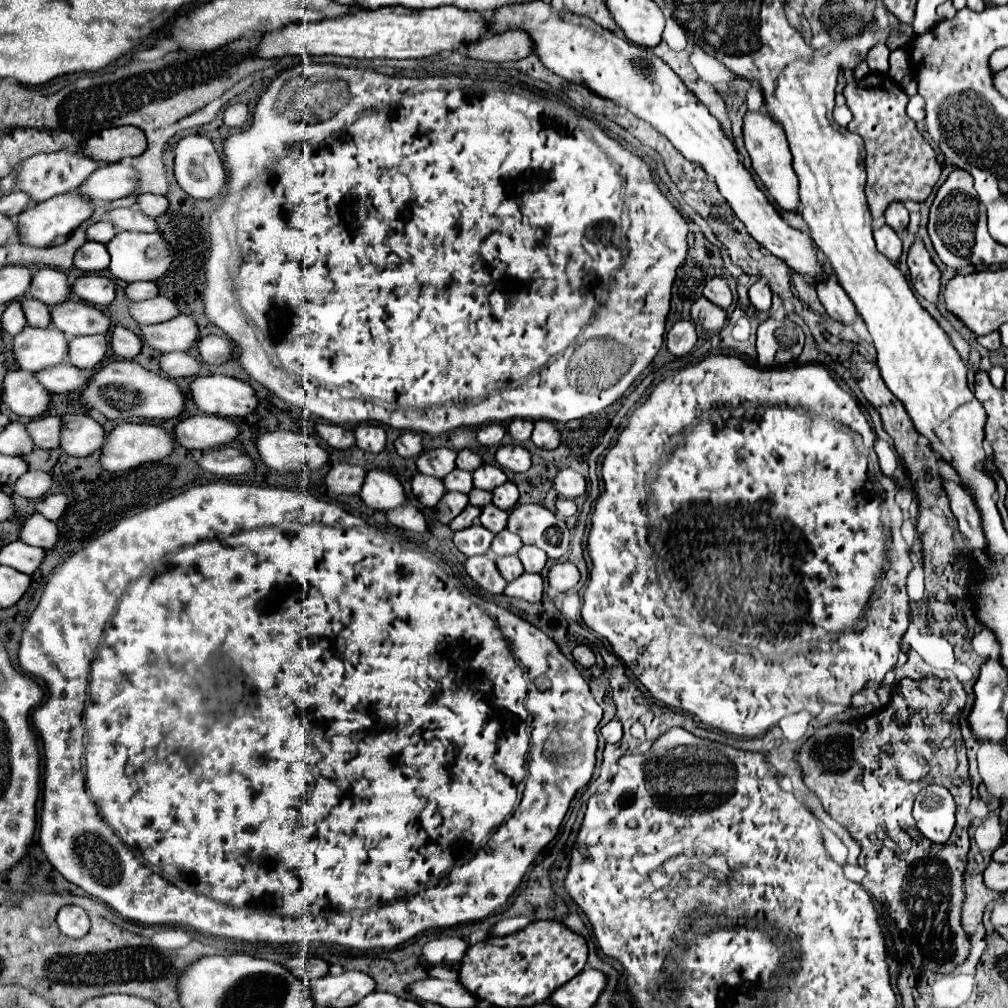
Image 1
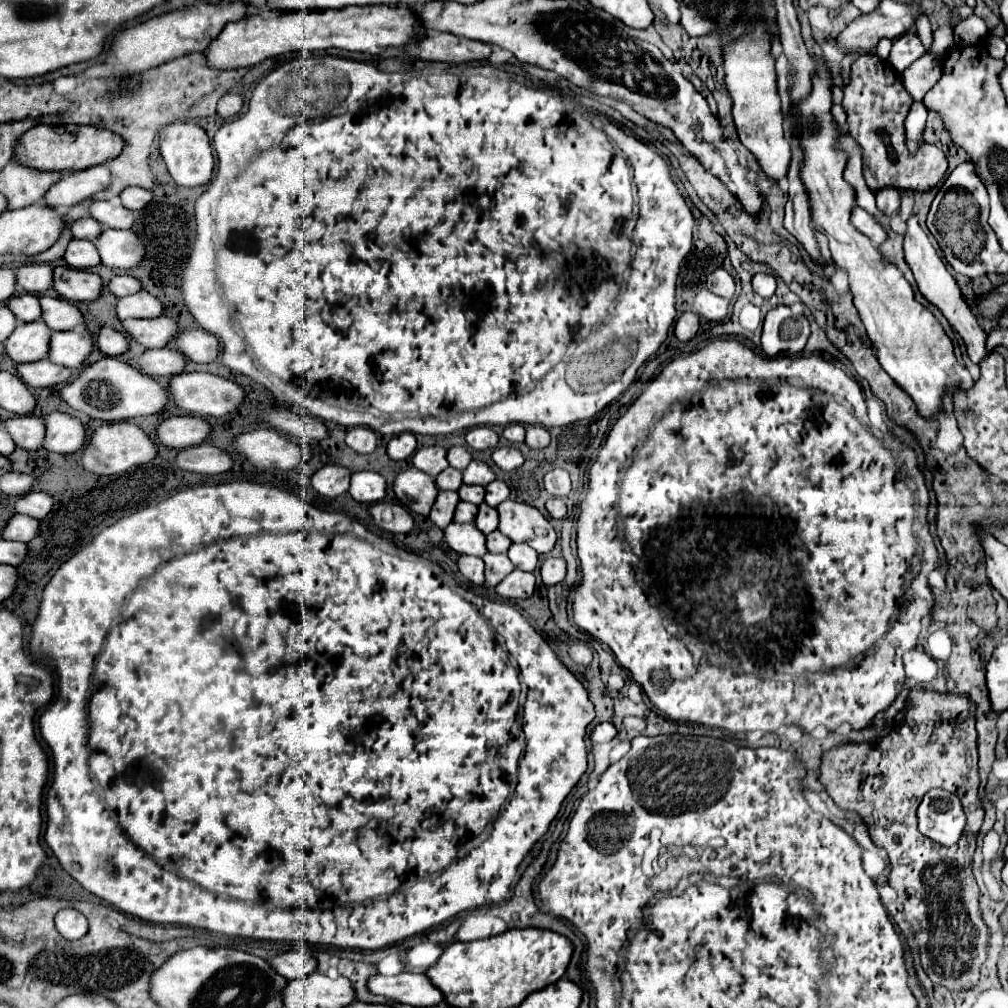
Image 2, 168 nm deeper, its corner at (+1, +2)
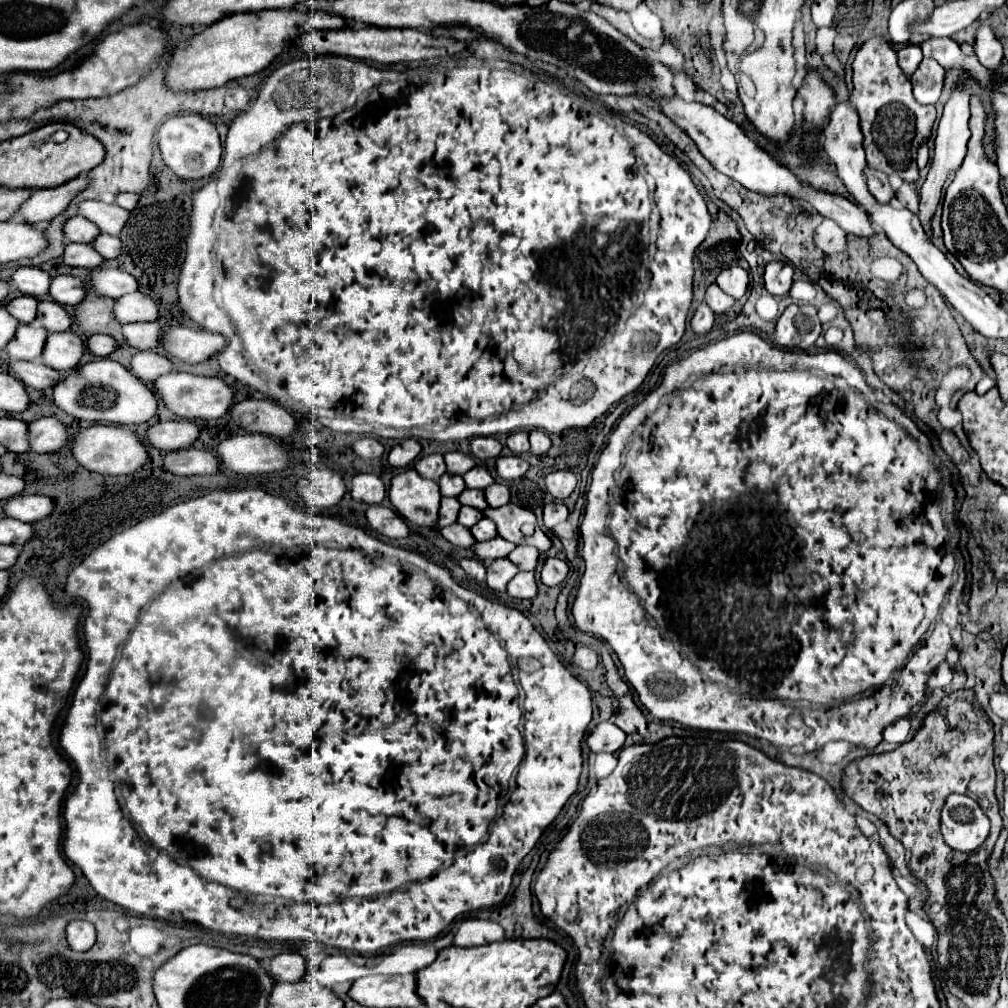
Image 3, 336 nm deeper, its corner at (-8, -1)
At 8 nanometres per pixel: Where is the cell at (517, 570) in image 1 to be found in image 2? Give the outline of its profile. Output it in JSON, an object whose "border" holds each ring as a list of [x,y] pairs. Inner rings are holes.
{"border":[[[485,553],[483,561],[485,561],[485,585],[487,587],[495,587],[499,581],[503,581],[503,577],[507,577],[515,569],[507,555]]]}

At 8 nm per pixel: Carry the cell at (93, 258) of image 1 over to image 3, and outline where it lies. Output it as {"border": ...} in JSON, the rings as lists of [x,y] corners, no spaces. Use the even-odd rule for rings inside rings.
{"border":[[[70,242],[64,250],[64,264],[68,266],[78,266],[78,268],[98,268],[104,258],[94,250],[92,244],[76,244],[76,242]]]}

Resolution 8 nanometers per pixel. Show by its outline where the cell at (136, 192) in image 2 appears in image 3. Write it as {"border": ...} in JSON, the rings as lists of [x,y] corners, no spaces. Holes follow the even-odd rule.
{"border":[[[118,194],[116,204],[122,206],[122,208],[126,208],[126,210],[134,210],[136,204],[138,204],[138,200],[140,200],[138,194]]]}

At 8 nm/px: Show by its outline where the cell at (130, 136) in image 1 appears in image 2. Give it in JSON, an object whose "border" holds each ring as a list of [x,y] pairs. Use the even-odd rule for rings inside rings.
{"border":[[[37,125],[25,131],[17,145],[13,147],[15,151],[15,161],[19,165],[29,165],[41,171],[79,171],[87,169],[93,165],[101,165],[107,159],[113,159],[121,153],[123,149],[123,139],[117,137],[115,133],[107,129],[95,129],[89,125],[67,125],[65,135],[53,133],[49,125]]]}

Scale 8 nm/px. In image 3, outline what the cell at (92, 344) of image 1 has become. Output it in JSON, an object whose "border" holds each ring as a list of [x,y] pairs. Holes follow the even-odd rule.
{"border":[[[74,332],[50,334],[40,360],[54,370],[70,372],[80,364],[84,350],[86,350],[86,346],[84,346],[82,338]]]}

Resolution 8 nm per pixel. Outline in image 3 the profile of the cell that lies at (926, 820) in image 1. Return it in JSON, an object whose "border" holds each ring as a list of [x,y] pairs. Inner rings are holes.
{"border":[[[950,794],[942,806],[940,814],[940,832],[944,836],[944,842],[952,850],[960,852],[972,852],[976,850],[990,832],[990,820],[982,812],[982,808],[974,802],[976,810],[960,810],[966,808],[964,804],[970,804],[970,796]]]}

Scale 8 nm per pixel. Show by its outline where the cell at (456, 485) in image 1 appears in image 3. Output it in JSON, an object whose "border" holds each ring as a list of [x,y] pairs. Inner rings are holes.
{"border":[[[448,472],[438,480],[438,484],[440,484],[442,496],[460,496],[462,490],[466,488],[462,476],[458,476],[458,474],[448,474]]]}

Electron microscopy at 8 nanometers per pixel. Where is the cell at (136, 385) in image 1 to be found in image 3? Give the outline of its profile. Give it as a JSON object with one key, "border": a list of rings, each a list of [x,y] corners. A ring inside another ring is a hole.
{"border":[[[110,358],[88,362],[68,374],[58,386],[54,386],[54,404],[78,420],[108,424],[142,424],[154,418],[158,410],[154,392],[120,362]]]}

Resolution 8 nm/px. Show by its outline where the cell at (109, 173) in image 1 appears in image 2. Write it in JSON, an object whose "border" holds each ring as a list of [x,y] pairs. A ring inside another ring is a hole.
{"border":[[[105,165],[89,167],[83,171],[71,171],[61,181],[57,181],[49,193],[45,193],[43,203],[53,209],[71,207],[87,197],[93,197],[97,191],[103,191],[111,181],[111,173]]]}

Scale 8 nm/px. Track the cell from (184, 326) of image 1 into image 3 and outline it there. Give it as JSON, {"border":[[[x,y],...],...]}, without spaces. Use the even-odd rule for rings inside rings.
{"border":[[[138,322],[122,326],[122,334],[130,346],[136,350],[152,350],[162,344],[162,326],[160,322]]]}

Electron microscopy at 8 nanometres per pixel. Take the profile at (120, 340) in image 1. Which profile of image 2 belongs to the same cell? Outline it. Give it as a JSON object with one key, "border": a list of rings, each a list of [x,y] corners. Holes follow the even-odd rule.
{"border":[[[101,327],[97,335],[97,347],[103,355],[121,355],[129,349],[125,335],[111,327]]]}

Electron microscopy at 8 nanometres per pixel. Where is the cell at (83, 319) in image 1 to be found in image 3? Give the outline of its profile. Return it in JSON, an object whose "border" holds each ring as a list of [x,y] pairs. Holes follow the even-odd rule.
{"border":[[[46,300],[38,304],[38,318],[36,318],[48,332],[66,332],[72,326],[72,318],[64,306],[54,300]]]}

